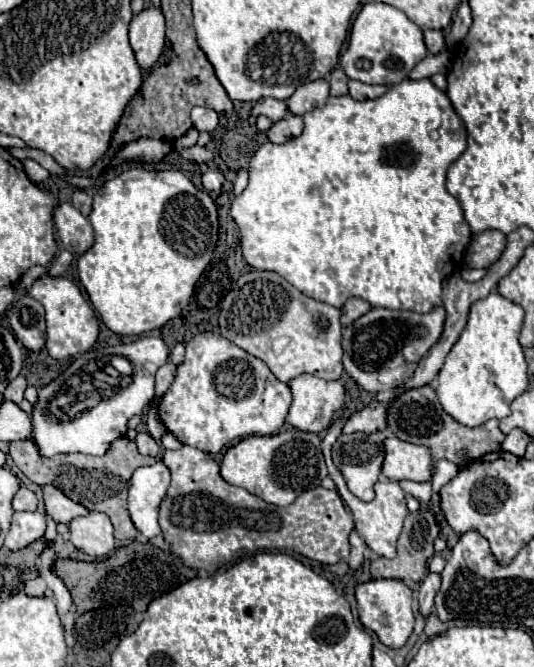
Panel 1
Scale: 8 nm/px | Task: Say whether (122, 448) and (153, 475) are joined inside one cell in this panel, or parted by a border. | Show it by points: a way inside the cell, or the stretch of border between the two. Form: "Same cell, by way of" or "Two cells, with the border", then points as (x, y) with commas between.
Two cells, with the border (139, 536), (137, 528), (128, 512), (128, 486), (134, 472), (139, 467), (153, 464), (155, 459)

